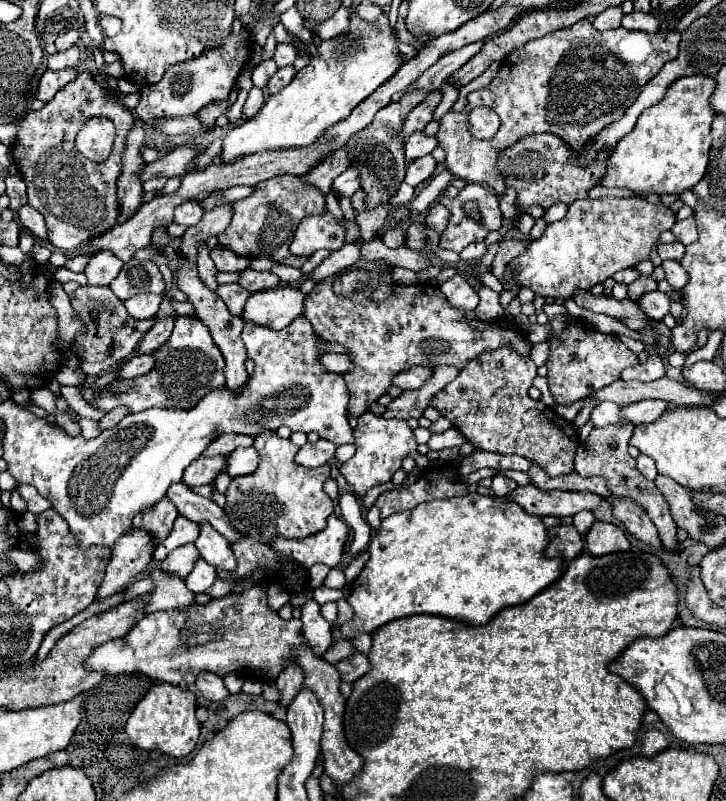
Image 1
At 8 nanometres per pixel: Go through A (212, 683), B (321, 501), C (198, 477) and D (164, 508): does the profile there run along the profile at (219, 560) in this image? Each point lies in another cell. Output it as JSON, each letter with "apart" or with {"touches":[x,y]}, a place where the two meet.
{"A":"apart","B":{"touches":[235,560]},"C":"apart","D":"apart"}

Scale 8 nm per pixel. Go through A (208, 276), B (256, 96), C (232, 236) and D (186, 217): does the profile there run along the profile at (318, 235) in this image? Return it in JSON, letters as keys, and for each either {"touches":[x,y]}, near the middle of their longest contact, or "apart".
{"A":"apart","B":"apart","C":{"touches":[294,232]},"D":"apart"}

